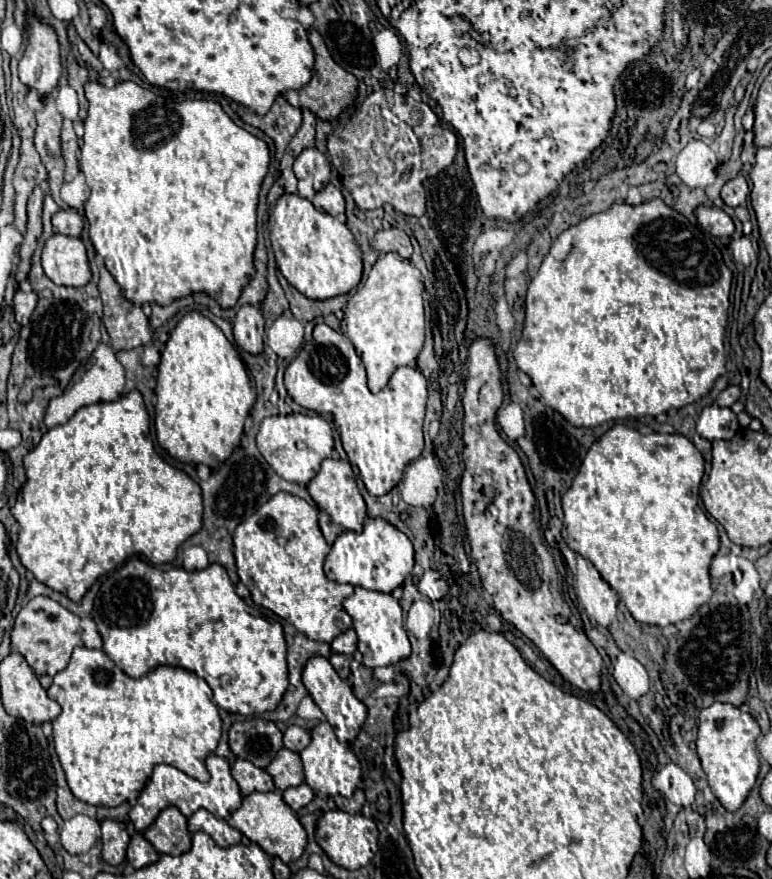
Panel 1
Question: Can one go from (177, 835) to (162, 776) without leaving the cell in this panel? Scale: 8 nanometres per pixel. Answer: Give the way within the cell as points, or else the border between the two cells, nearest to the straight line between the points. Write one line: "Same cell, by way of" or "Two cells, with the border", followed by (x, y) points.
Two cells, with the border (143, 833), (153, 824), (155, 818), (169, 806), (178, 808), (188, 819)

